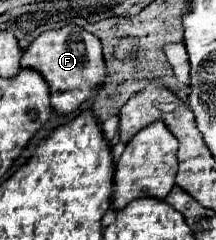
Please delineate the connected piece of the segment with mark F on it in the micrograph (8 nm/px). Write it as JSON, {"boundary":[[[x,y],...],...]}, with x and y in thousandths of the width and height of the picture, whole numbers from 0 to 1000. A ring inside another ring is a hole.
{"boundary":[[[282,117],[199,133],[125,217],[106,217],[97,283],[171,292],[208,342],[236,367],[236,442],[264,475],[310,483],[329,467],[356,467],[375,433],[440,408],[440,367],[477,358],[495,283],[468,217],[468,175],[449,150],[356,117]]]}

